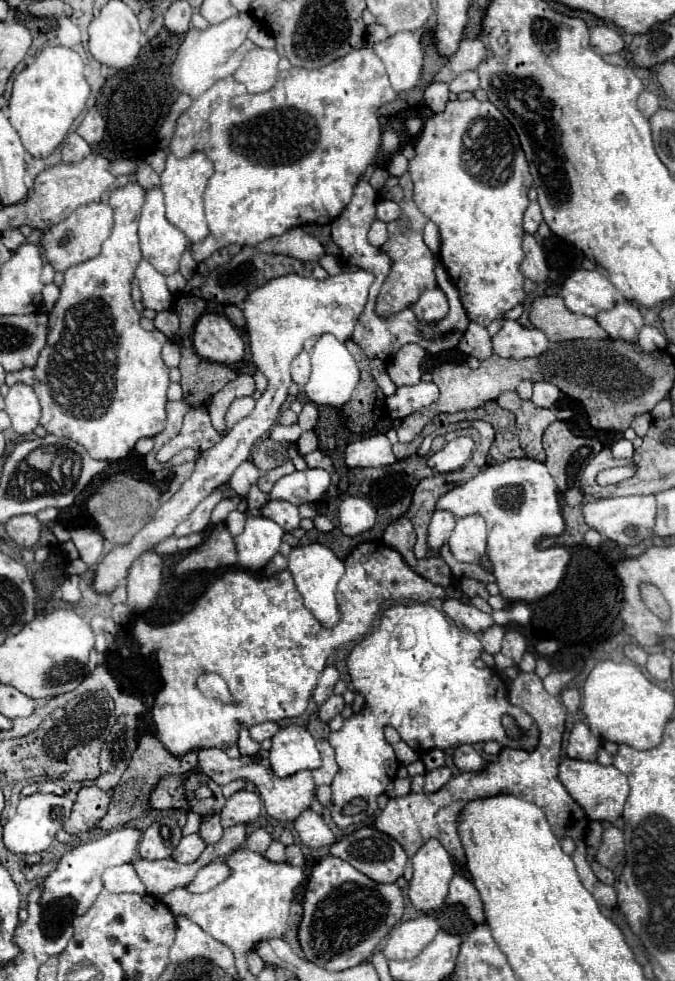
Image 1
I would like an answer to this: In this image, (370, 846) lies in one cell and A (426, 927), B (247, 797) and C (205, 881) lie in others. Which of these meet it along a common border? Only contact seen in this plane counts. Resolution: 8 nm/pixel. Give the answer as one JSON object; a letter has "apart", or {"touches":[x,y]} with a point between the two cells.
{"A":"apart","B":"apart","C":"apart"}

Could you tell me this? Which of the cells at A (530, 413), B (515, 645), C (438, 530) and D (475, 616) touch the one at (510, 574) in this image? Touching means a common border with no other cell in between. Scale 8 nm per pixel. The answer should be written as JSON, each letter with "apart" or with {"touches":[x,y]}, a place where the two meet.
{"A":{"touches":[534,458]},"B":"apart","C":{"touches":[448,511]},"D":"apart"}

